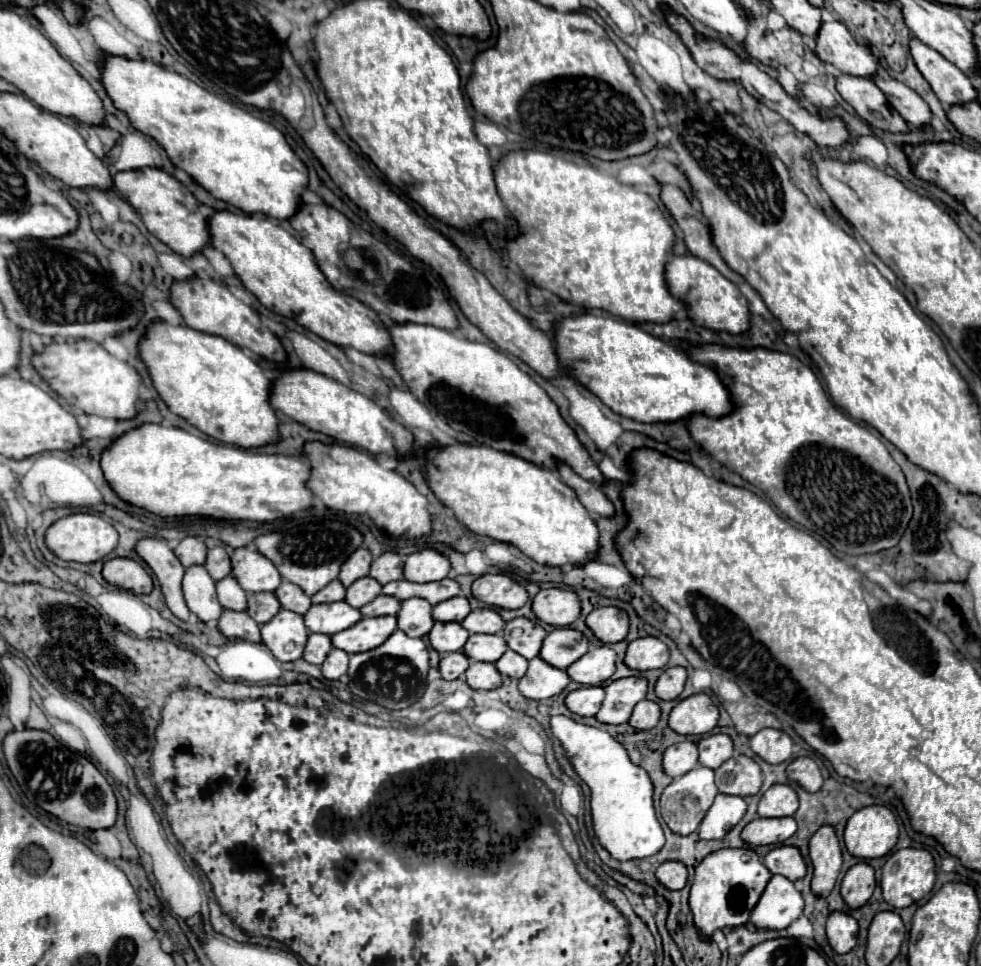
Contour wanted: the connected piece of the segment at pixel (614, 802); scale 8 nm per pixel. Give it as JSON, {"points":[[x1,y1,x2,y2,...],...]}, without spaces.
{"points":[[552,716,550,728,576,774,590,786,594,834,608,854,620,862,654,856,664,846,664,832,652,806,652,782,648,774,632,764,624,746,600,728,578,724,568,716]]}

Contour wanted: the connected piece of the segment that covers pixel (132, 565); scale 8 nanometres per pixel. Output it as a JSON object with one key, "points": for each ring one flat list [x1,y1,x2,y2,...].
{"points":[[112,558,104,562,102,576,108,584,124,590,132,590,134,594,152,592,152,578,136,560,130,560,130,558]]}

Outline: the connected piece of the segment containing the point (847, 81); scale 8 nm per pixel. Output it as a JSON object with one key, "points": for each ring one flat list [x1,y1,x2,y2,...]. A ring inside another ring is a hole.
{"points":[[840,74,836,78,836,90,870,126,890,132,908,132,910,126,904,124,904,120,894,108,888,110,886,96,872,80,862,76]]}

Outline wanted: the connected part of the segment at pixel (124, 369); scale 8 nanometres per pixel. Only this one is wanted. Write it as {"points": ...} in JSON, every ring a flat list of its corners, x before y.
{"points":[[78,340,74,344,52,342,42,354,36,354,32,362,50,388,84,414,114,420,132,420,138,414,142,376,92,340]]}

